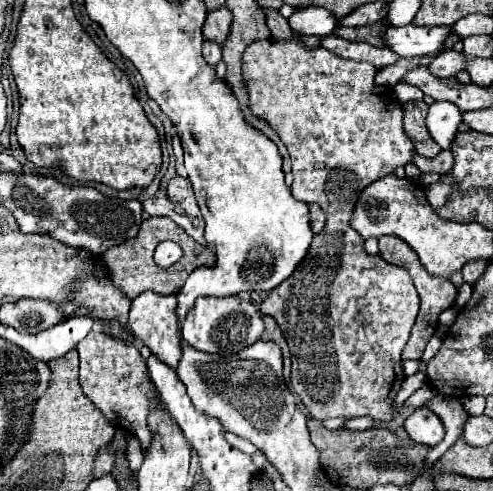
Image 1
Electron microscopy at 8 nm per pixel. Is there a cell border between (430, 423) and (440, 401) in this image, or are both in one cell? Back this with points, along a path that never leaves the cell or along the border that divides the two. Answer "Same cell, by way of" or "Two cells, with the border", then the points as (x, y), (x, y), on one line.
Two cells, with the border (427, 406), (433, 413), (439, 416), (446, 429), (445, 438), (438, 445), (430, 448)

